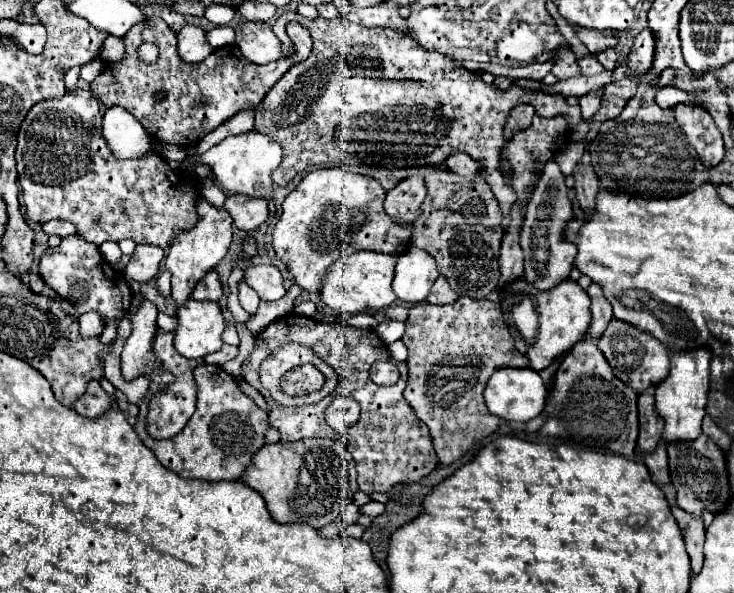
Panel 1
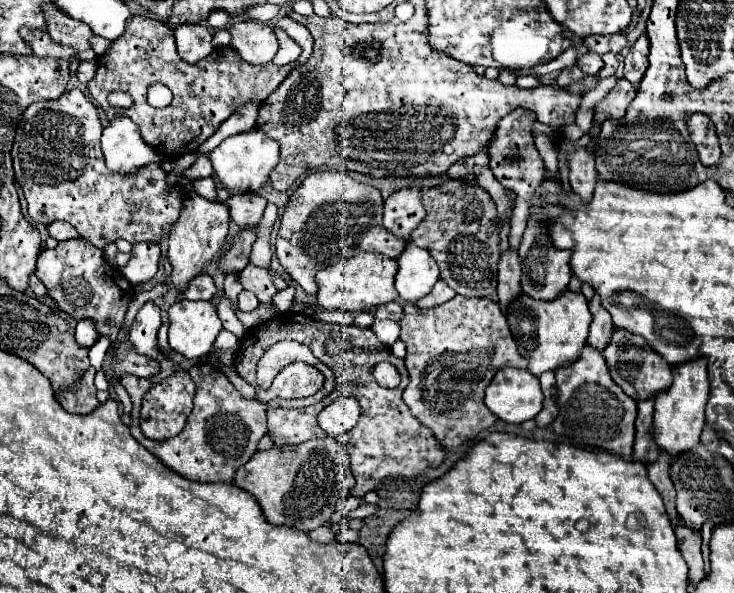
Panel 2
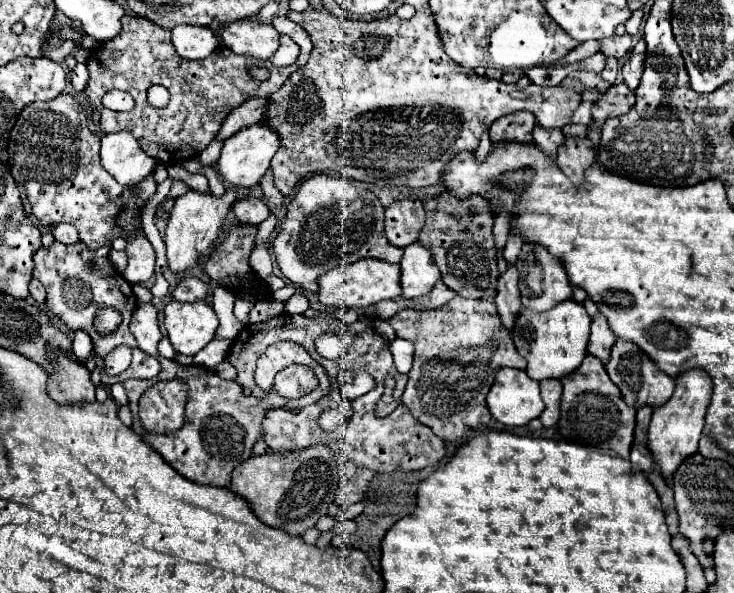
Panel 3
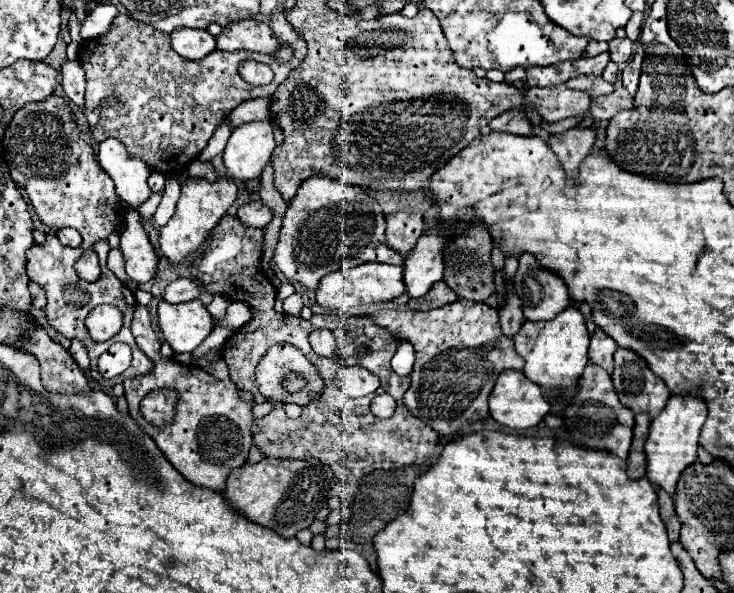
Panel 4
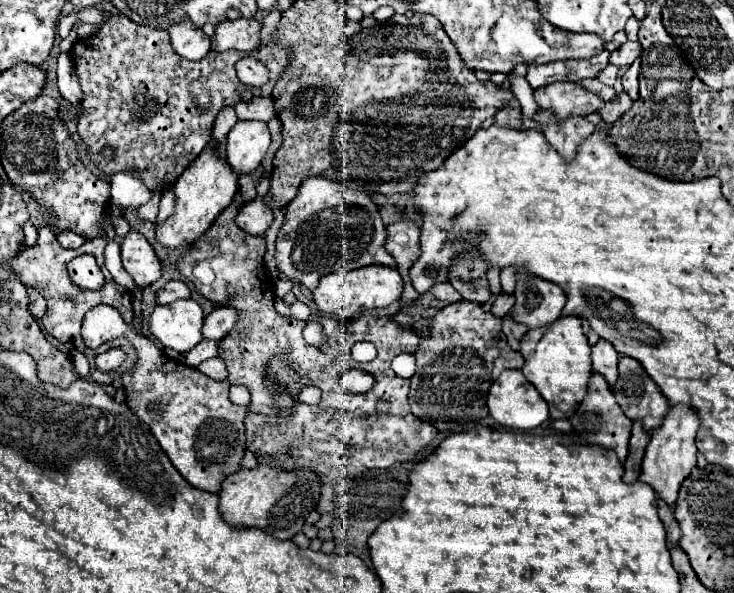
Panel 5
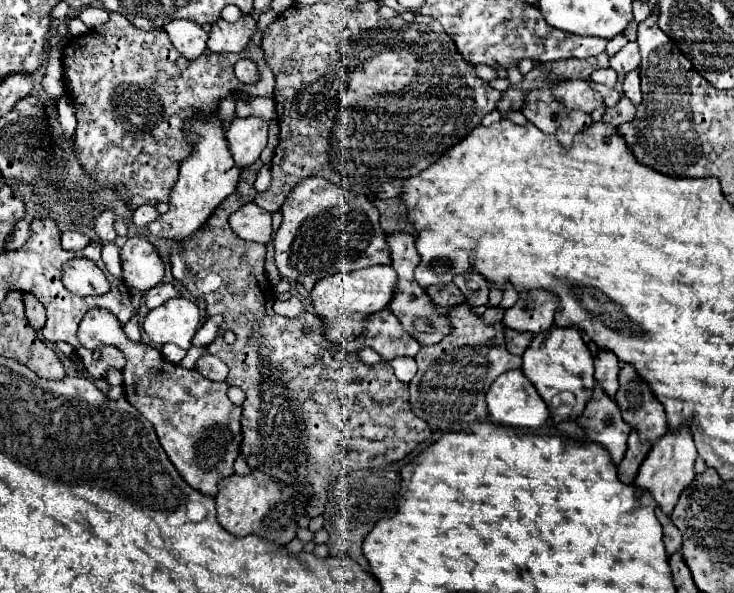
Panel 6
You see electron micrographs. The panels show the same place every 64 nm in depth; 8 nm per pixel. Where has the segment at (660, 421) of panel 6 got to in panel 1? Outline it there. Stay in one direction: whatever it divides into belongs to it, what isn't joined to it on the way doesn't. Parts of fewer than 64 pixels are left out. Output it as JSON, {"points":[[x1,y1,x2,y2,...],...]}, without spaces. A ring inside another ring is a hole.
{"points":[[612,320,608,332,604,332,604,336,598,340,598,348,612,366,614,376,624,384,628,384,636,394,642,394,650,386,658,386,670,372,670,358,664,344,652,340,652,336,640,332,638,328,632,328,632,324]]}

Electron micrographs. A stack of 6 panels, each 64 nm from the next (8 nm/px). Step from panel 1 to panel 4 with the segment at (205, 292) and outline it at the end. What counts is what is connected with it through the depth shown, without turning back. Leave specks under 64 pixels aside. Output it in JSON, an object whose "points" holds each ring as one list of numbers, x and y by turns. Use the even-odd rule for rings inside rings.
{"points":[[180,278,180,280,174,280,166,286,164,290,164,300,170,302,170,304,176,304,176,302,190,302,190,300,196,300,200,294,200,288,194,280,186,280,186,278]]}

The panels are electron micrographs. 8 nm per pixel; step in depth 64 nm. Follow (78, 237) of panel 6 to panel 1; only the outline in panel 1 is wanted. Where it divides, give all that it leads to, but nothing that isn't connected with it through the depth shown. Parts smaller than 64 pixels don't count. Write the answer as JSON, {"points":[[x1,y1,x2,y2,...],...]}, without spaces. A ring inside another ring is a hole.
{"points":[[52,220,52,222,46,222,46,224,42,226,42,230,44,230,48,236,56,234,56,236,60,236,60,238,66,238,66,236,72,236,72,234,76,234,76,228,74,228,74,224,70,224,70,222,64,222,64,220]]}

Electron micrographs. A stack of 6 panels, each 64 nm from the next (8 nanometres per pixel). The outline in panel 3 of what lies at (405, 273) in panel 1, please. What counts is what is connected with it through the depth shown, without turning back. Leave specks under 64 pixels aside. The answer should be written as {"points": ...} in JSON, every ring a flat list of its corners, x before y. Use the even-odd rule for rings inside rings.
{"points":[[420,242,404,248,400,266,402,266,402,296,406,298,428,294,440,278,440,270,434,264,432,252,424,248]]}

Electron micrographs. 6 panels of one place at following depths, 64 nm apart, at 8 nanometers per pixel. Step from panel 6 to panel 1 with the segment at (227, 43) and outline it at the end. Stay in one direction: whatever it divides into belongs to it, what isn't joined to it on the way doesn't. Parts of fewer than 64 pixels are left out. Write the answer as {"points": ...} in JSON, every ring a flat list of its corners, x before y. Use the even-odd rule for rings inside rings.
{"points":[[244,22,236,28,236,44,252,64,268,64,282,56,280,40,264,22]]}

